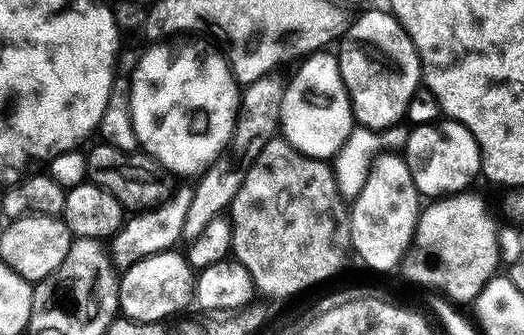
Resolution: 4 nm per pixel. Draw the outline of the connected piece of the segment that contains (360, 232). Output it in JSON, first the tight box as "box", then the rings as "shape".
{"box":[350,153,422,270],"shape":[[[383,153],[373,163],[373,168],[363,185],[359,196],[350,204],[350,236],[352,237],[351,249],[369,266],[372,270],[396,270],[401,265],[405,253],[412,243],[416,225],[419,222],[422,211],[422,195],[411,179],[410,170],[403,157],[399,153]]]}

